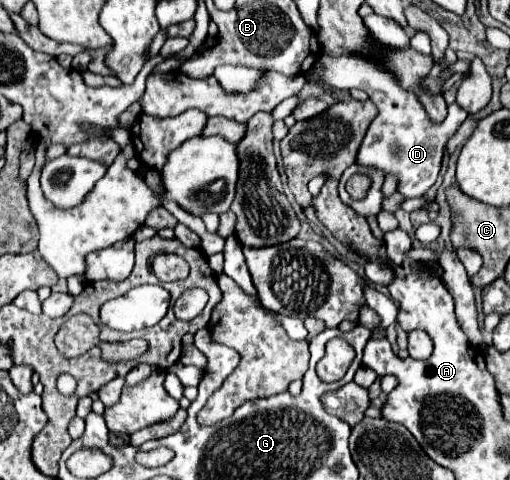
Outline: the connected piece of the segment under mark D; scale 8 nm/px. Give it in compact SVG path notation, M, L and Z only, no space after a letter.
M349 53L341 57L321 55L313 65L313 73L307 73L305 77L309 83L315 83L319 87L363 89L369 95L369 99L377 105L379 115L369 125L369 131L357 155L357 163L367 167L377 167L385 173L395 173L399 177L397 191L401 191L407 199L423 197L429 191L429 187L437 181L445 143L467 117L467 111L463 111L463 107L451 103L445 121L431 123L429 115L425 113L423 105L419 103L413 91L403 89L399 79L395 79L391 71L387 71L387 67L383 67L379 61L367 61L367 57L361 57L357 53Z

